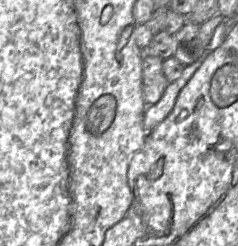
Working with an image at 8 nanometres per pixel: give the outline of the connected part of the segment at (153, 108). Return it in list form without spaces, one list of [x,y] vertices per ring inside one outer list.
[[[204,57],[195,62],[185,65],[182,75],[174,82],[167,81],[167,87],[161,99],[153,104],[147,105],[144,113],[144,125],[146,131],[152,131],[157,127],[172,111],[180,90],[187,84],[192,75],[202,64]]]

